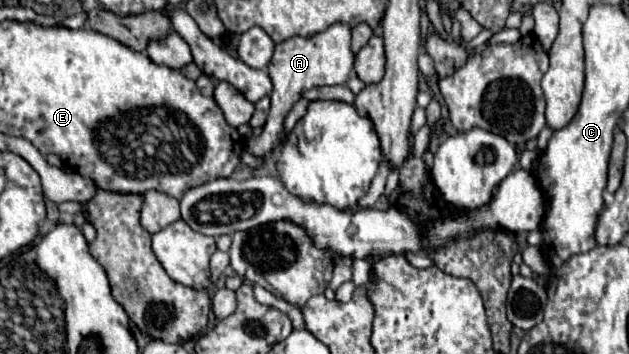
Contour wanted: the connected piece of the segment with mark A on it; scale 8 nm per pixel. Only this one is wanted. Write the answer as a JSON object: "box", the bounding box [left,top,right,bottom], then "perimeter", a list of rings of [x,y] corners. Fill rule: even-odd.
{"box":[245,24,353,158],"perimeter":[[[333,24],[325,32],[319,32],[311,38],[293,36],[281,44],[275,46],[275,54],[269,62],[269,76],[273,82],[271,92],[271,112],[267,118],[267,124],[259,138],[247,138],[245,148],[257,158],[263,158],[265,154],[281,148],[285,142],[285,130],[283,122],[285,116],[291,112],[293,104],[303,96],[303,92],[319,86],[335,86],[345,84],[349,78],[349,72],[353,70],[353,52],[351,52],[351,28],[347,24]]]}

